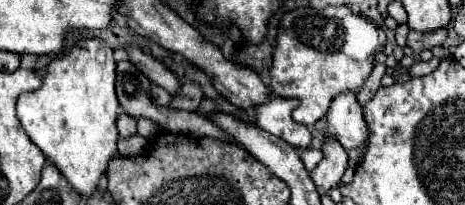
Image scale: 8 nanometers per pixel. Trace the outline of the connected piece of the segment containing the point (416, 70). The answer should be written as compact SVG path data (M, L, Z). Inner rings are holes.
M431 58L429 62L415 62L411 68L409 68L409 74L411 76L427 76L427 74L431 74L433 70L437 70L437 66L439 66L439 62L441 62L441 58Z

